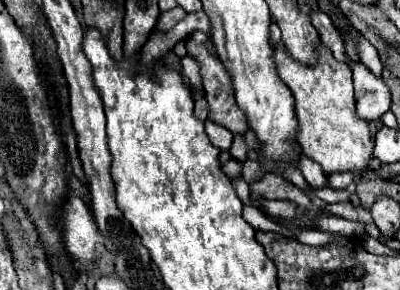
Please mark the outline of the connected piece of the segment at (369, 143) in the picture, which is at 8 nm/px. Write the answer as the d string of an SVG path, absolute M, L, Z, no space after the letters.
M281 45L275 49L275 59L279 77L293 91L297 101L299 143L303 147L303 155L319 163L325 175L367 169L373 159L373 139L369 133L369 123L359 119L355 111L351 69L335 61L327 47L319 47L319 63L313 67L291 59Z

